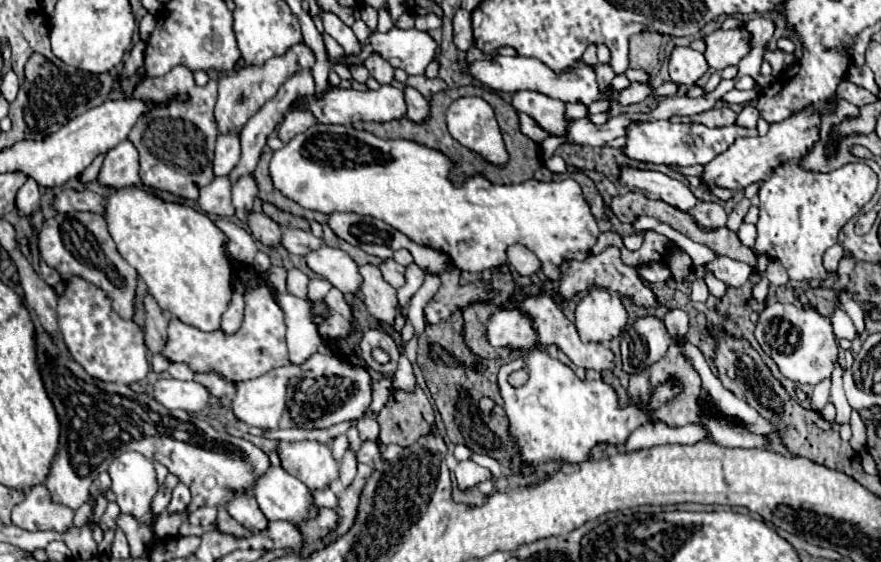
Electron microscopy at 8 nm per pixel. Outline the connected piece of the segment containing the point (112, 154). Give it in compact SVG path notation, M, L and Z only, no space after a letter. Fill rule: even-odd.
M124 141L106 153L98 179L104 187L140 185L138 171L140 171L138 151L132 145L132 141Z

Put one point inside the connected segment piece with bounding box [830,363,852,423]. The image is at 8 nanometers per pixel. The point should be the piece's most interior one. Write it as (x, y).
(839, 399)

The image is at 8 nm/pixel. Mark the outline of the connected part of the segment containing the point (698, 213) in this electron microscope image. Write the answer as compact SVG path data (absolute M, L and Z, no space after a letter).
M701 202L700 205L696 204L694 209L689 211L690 215L696 217L696 221L702 227L724 227L726 226L728 215L723 207L715 202Z

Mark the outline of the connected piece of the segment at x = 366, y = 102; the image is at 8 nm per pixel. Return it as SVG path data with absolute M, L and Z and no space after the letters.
M328 83L328 89L322 95L308 95L308 97L298 97L290 111L308 111L314 115L318 123L332 125L352 125L356 121L392 121L392 119L402 119L406 115L406 103L404 103L404 93L392 85L382 85L378 91L354 91L354 89L342 89L336 85Z

